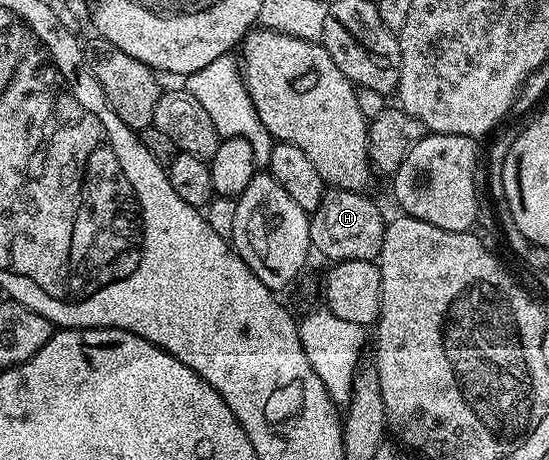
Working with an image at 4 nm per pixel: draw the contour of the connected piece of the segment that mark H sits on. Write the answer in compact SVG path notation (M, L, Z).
M327 188L320 203L314 206L310 219L310 244L313 252L327 257L327 262L374 261L384 243L387 218L382 218L378 205L365 192Z

